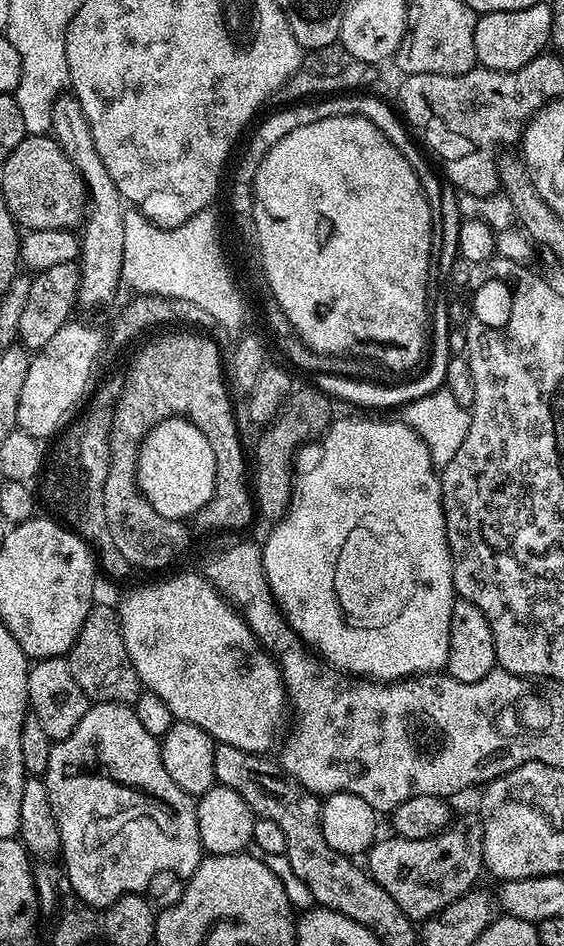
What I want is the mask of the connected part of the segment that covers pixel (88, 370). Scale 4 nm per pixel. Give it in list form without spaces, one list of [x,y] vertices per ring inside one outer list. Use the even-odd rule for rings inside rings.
[[[69,322],[32,356],[30,370],[26,370],[26,383],[22,385],[22,394],[18,397],[19,431],[30,434],[41,442],[47,436],[55,437],[73,419],[76,407],[85,403],[92,379],[96,376],[96,363],[100,360],[100,351],[106,345],[105,329],[95,328],[92,324]]]

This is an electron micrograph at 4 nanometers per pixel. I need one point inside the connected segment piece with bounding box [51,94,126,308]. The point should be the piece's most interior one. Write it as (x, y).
(101, 248)

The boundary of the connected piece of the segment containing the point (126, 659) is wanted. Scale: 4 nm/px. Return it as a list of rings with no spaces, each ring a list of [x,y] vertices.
[[[97,603],[86,614],[86,622],[82,622],[82,630],[68,651],[67,662],[70,674],[74,674],[74,682],[82,686],[89,701],[97,704],[135,705],[140,697],[142,685],[134,666],[130,662],[130,654],[126,654],[126,642],[122,642],[120,618],[115,607]]]

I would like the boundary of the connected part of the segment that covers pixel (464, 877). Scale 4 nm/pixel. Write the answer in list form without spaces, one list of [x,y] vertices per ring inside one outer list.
[[[458,820],[449,823],[444,831],[430,838],[402,838],[392,834],[389,835],[389,840],[377,839],[366,853],[368,859],[366,868],[372,879],[378,886],[382,886],[382,890],[386,890],[386,894],[390,894],[390,898],[394,898],[394,902],[398,902],[400,909],[413,922],[429,920],[446,906],[450,906],[466,893],[473,891],[477,887],[476,879],[479,878],[480,872],[482,876],[485,871],[484,832],[480,829],[479,823],[467,824],[464,820]]]

